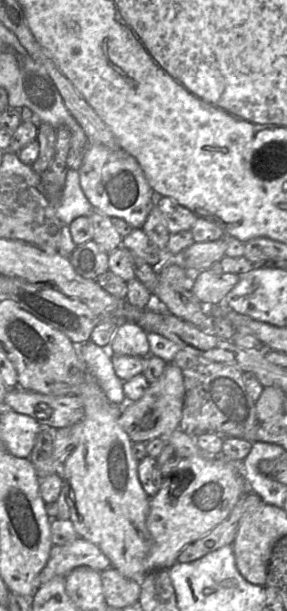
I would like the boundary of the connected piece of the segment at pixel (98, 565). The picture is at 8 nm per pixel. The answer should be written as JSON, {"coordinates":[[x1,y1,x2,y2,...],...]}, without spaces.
{"coordinates":[[79,537,69,545,52,546,49,559,37,576,37,588,56,576,66,577,79,566,87,566,99,572,112,567,98,546]]}

